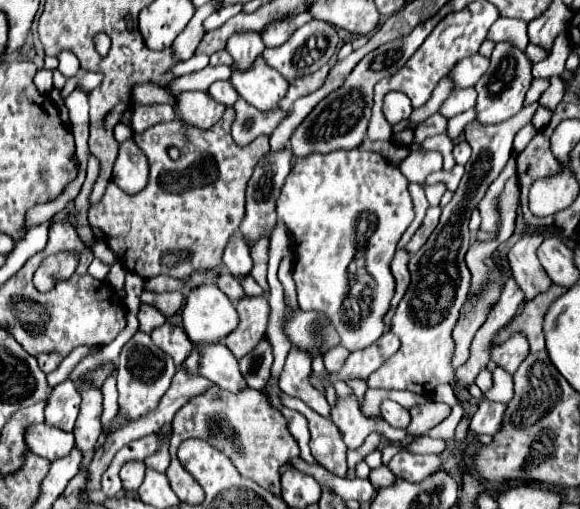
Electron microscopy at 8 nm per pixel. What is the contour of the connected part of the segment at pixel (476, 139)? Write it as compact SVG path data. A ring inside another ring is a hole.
M539 103L525 105L517 115L508 120L495 123L495 125L483 125L477 121L471 121L465 127L465 139L473 147L473 155L469 163L465 163L465 175L447 207L443 207L441 219L437 229L431 233L427 243L411 257L409 261L409 273L411 273L411 285L401 299L399 307L393 315L393 333L399 337L401 347L399 351L387 359L381 369L373 371L367 379L369 389L407 389L413 393L427 395L441 383L453 381L453 351L455 341L451 337L451 331L459 319L459 309L463 305L463 297L469 291L469 269L465 265L465 251L469 249L469 215L479 205L479 201L485 197L485 191L489 185L497 179L497 175L503 171L505 163L511 157L513 139L517 131L527 125L537 111Z

